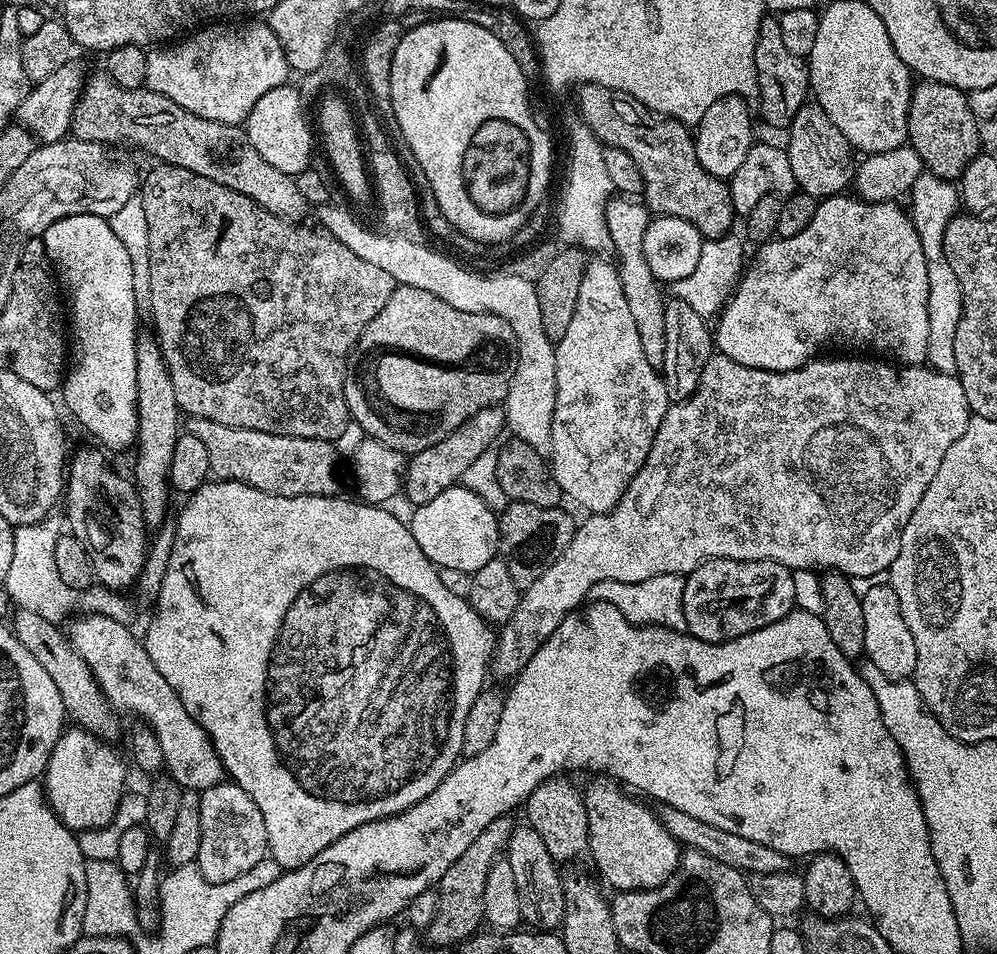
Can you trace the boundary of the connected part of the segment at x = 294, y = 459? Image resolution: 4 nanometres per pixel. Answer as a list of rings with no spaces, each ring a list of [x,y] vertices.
[[[206,414],[192,416],[189,420],[187,417],[186,431],[204,444],[210,457],[210,473],[215,479],[237,480],[271,496],[298,498],[333,495],[332,463],[337,453],[329,441],[308,440],[305,436],[275,436],[262,430],[235,428],[214,422]]]

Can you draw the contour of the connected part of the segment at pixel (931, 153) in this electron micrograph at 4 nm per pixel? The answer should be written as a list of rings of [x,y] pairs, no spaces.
[[[924,80],[917,83],[912,89],[912,101],[908,107],[908,138],[907,143],[918,154],[918,158],[924,163],[925,169],[935,174],[943,180],[959,181],[964,175],[966,166],[976,156],[981,155],[980,148],[980,128],[978,117],[970,103],[969,97],[961,88],[946,86],[942,82]]]

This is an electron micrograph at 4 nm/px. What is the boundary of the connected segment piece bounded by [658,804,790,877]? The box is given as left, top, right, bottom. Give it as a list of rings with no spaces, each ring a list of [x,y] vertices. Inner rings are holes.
[[[669,804],[659,805],[658,815],[661,826],[675,838],[677,844],[694,848],[702,854],[710,854],[710,858],[714,858],[717,862],[726,862],[726,866],[734,870],[751,874],[753,877],[789,871],[789,856],[774,850],[774,846],[762,846],[762,842],[742,838],[742,834],[734,834],[732,828],[722,830],[719,826],[710,826],[710,822],[701,822],[700,819],[693,818],[691,814],[685,814],[682,810],[674,810],[674,806]]]

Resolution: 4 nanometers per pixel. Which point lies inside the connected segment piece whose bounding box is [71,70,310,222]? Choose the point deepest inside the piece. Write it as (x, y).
(106, 113)

